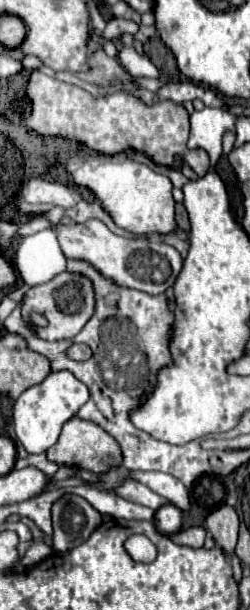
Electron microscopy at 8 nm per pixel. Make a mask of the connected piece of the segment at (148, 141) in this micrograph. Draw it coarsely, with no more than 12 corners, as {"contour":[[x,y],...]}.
{"contour":[[31,73],[39,135],[91,149],[181,155],[199,177],[207,151],[187,149],[189,113],[127,91],[93,97]]}

